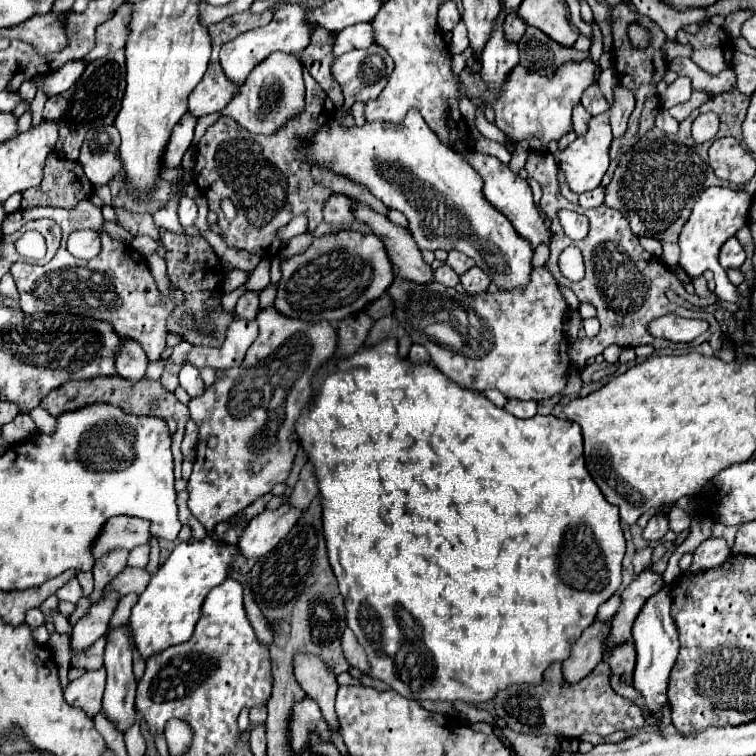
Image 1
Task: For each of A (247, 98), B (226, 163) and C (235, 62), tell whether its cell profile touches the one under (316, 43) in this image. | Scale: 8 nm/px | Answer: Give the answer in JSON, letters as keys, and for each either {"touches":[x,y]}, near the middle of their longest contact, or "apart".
{"A":{"touches":[299,61]},"B":{"touches":[320,86]},"C":{"touches":[307,44]}}

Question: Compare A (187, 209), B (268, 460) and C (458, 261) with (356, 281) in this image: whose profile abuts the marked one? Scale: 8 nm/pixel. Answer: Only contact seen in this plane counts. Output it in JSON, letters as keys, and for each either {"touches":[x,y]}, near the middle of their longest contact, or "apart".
{"A":"apart","B":{"touches":[297,318]},"C":"apart"}

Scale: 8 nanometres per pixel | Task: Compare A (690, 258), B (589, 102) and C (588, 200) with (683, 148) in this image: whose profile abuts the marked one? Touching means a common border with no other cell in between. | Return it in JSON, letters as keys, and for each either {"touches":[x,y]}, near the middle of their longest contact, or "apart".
{"A":{"touches":[695,204]},"B":"apart","C":{"touches":[604,194]}}

